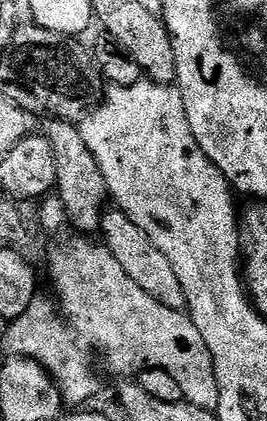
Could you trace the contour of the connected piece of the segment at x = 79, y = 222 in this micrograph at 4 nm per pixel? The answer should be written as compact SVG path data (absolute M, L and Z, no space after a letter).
M47 118L42 124L41 135L49 142L49 146L53 146L53 158L57 161L54 191L65 206L68 225L72 229L75 227L79 234L98 233L103 223L103 203L108 203L109 193L105 178L101 174L101 166L97 166L97 158L93 158L89 146L85 146L85 138L81 138L78 127L72 121Z

